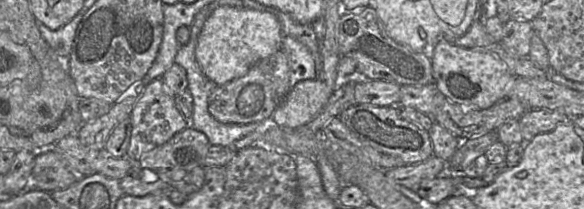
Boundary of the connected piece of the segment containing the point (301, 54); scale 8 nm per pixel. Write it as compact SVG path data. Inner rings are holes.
M291 36L282 37L281 50L289 64L289 89L302 80L316 79L316 66L310 50Z

